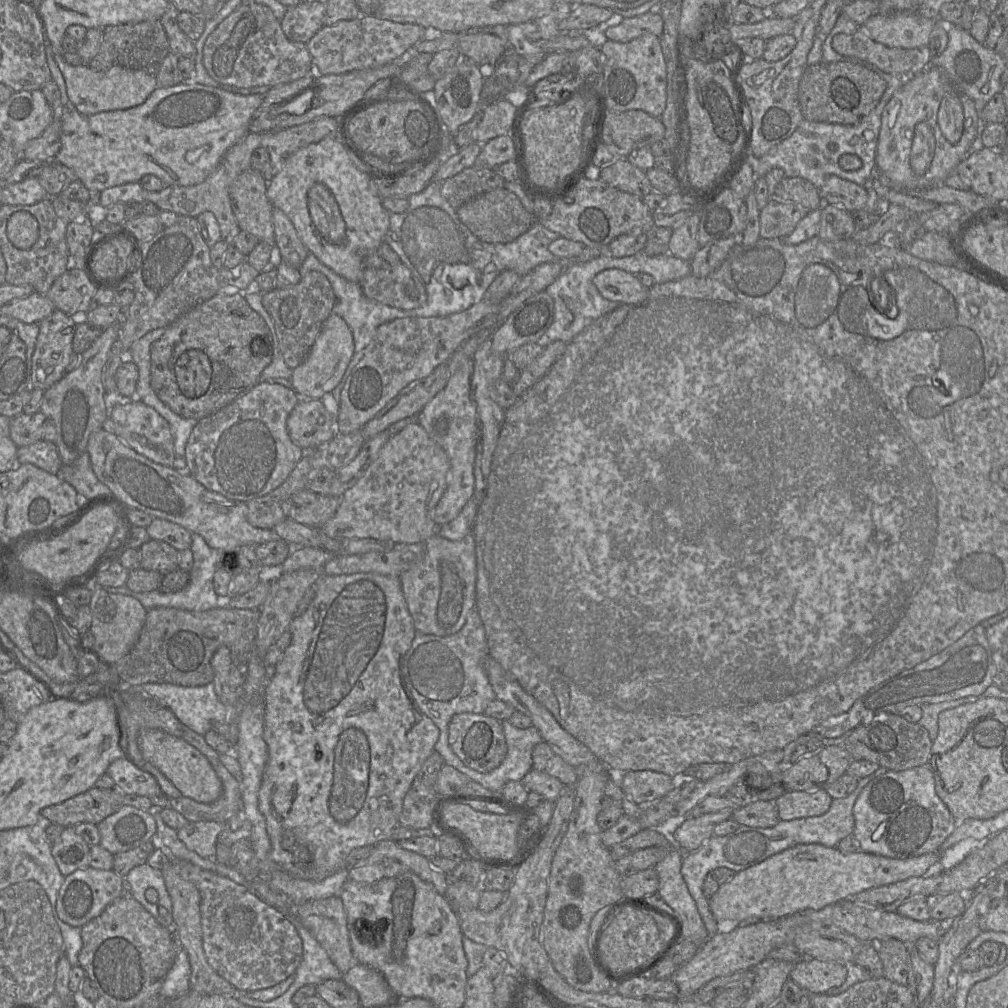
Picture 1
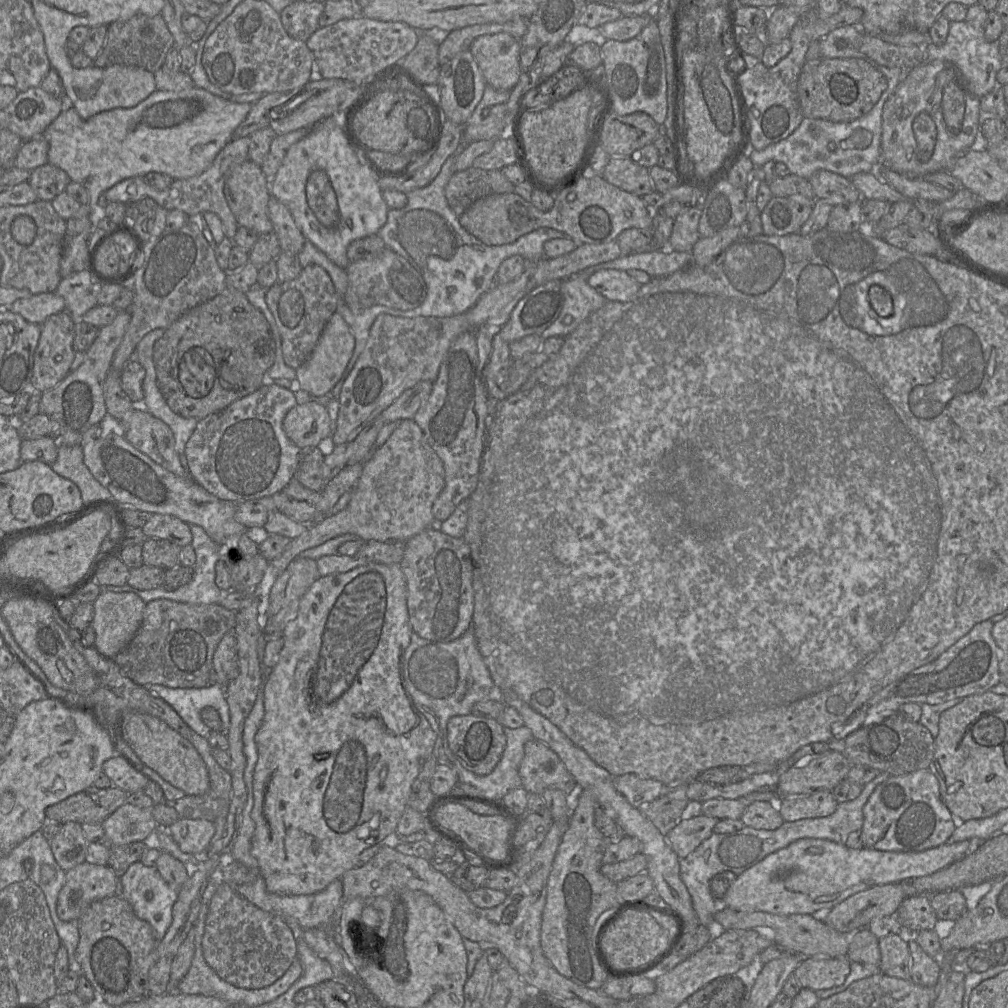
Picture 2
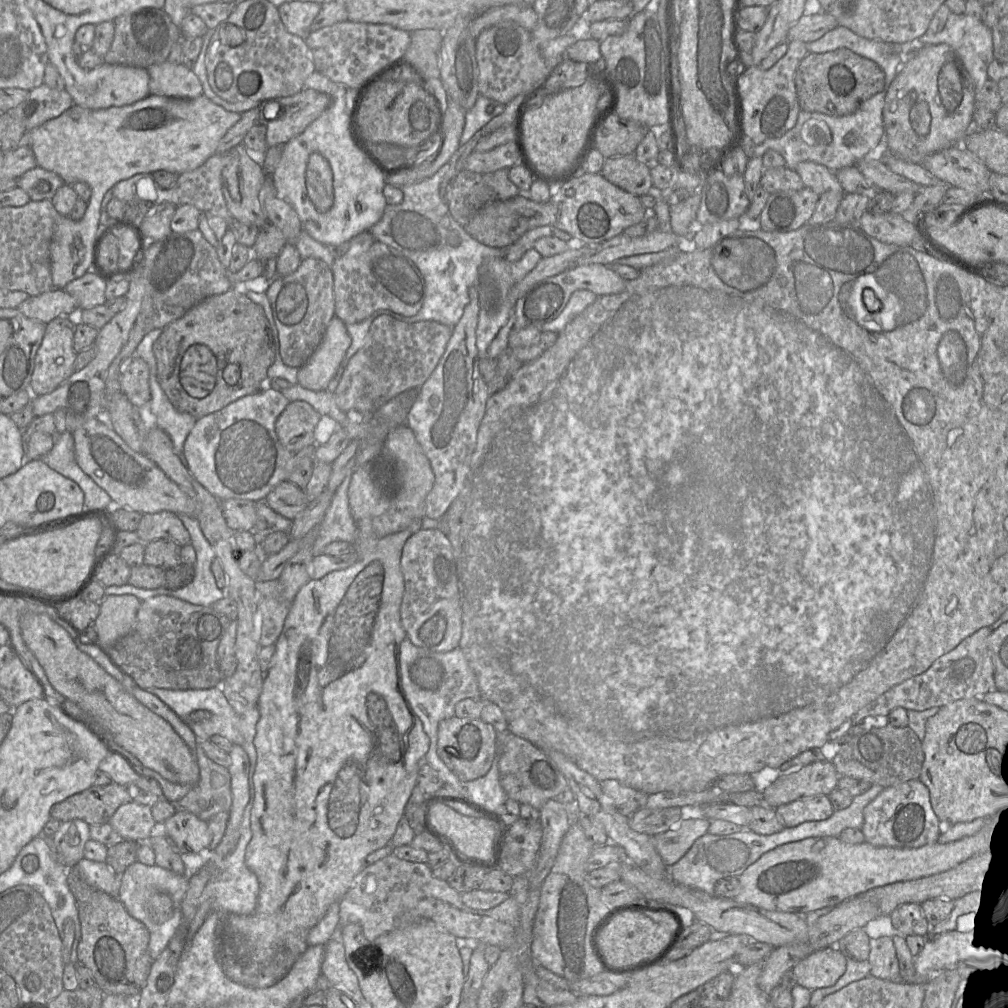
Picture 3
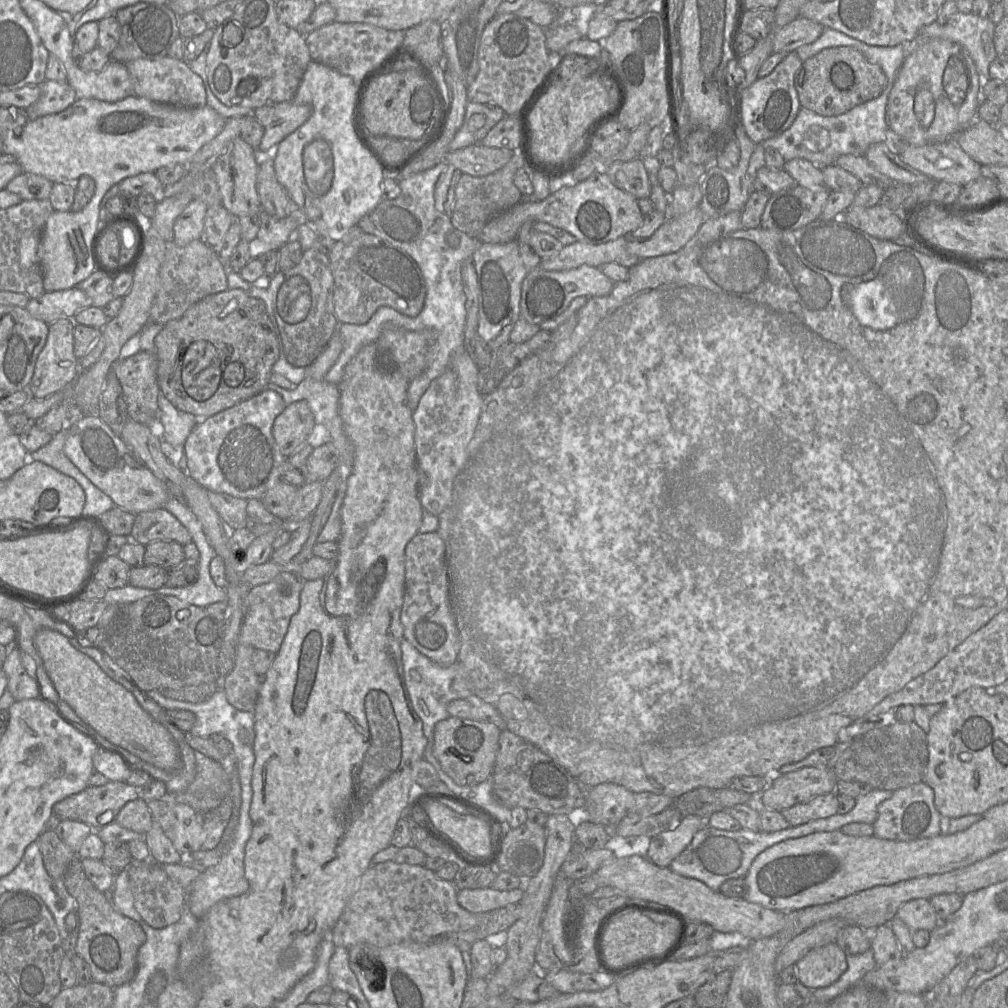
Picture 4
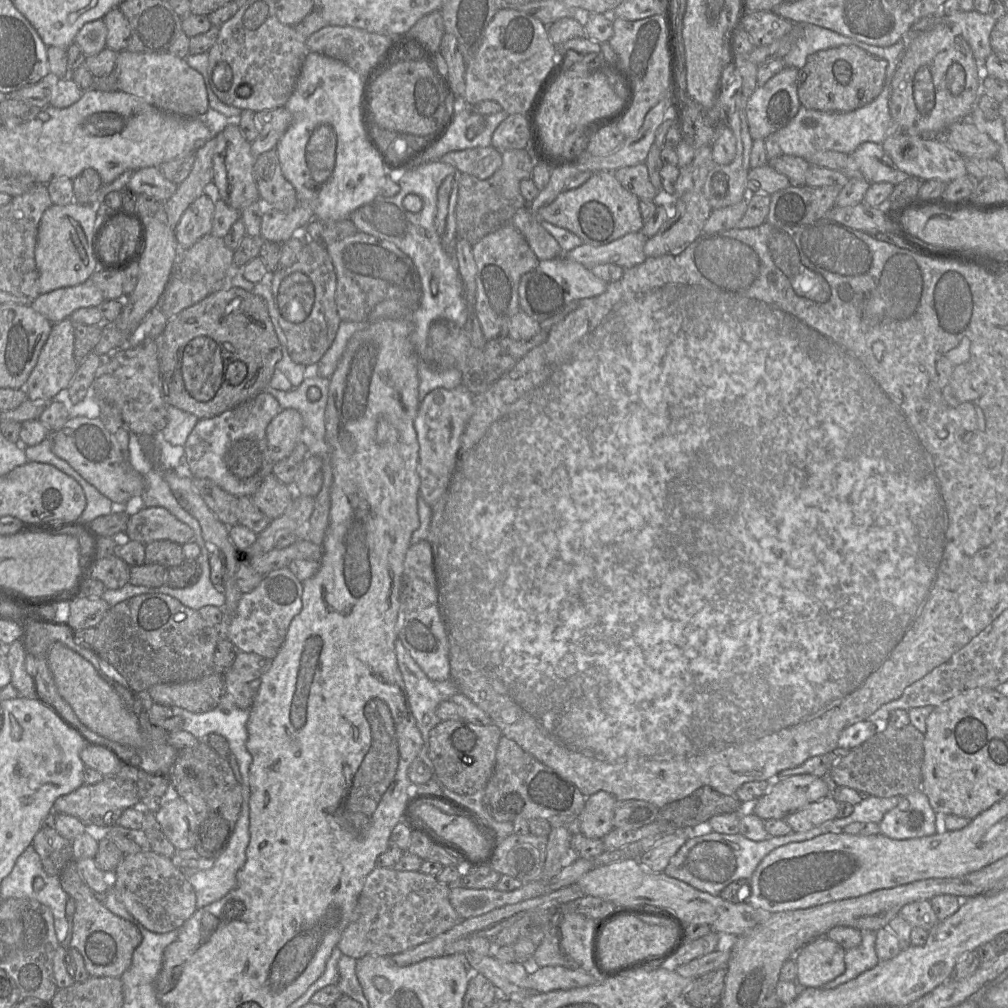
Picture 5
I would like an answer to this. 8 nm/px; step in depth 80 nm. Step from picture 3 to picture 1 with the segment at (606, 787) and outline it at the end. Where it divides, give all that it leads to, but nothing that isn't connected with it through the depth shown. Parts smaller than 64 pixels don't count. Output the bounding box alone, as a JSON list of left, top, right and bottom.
[620,770,674,807]

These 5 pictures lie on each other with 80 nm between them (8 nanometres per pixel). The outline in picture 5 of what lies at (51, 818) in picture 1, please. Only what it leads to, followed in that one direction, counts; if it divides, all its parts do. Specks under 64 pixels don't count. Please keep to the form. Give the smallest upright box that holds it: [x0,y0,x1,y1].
[53,775,141,831]

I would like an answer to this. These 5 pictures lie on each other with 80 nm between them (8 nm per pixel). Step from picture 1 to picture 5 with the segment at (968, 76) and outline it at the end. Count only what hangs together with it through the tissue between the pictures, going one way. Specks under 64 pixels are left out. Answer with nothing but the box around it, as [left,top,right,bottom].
[908,10,996,68]

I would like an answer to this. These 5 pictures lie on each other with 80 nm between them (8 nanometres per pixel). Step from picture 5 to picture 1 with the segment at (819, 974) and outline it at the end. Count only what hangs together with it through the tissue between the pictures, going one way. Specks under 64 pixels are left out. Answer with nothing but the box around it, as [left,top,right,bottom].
[789,959,847,995]

